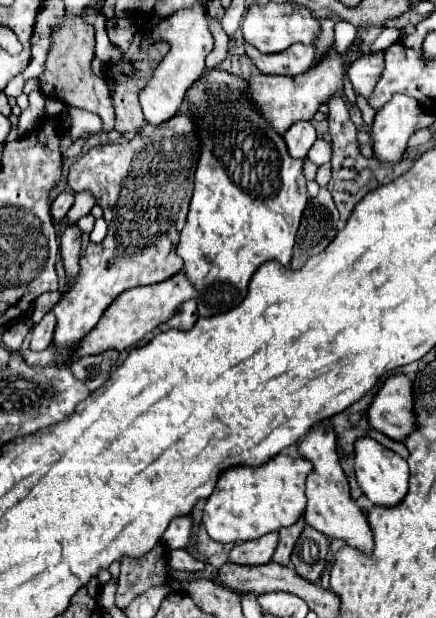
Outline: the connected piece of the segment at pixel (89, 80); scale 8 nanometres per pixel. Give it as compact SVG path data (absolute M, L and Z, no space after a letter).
M75 17L71 21L65 19L63 27L53 33L53 47L49 51L45 71L39 77L39 81L41 81L41 89L47 97L61 95L69 107L85 109L85 111L99 115L103 121L101 133L109 133L115 123L115 111L113 111L113 103L111 103L111 95L109 95L105 79L93 75L93 71L91 71L93 55L95 55L93 25L89 25L83 17Z

